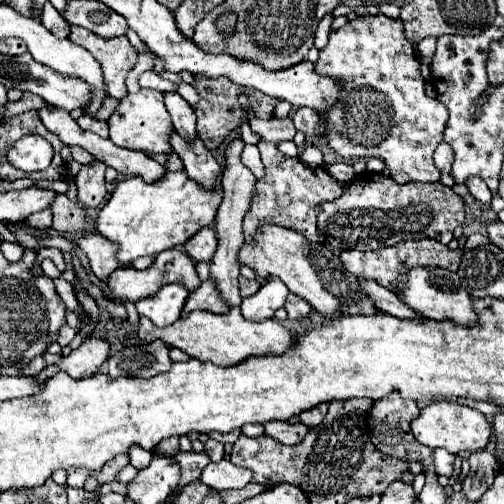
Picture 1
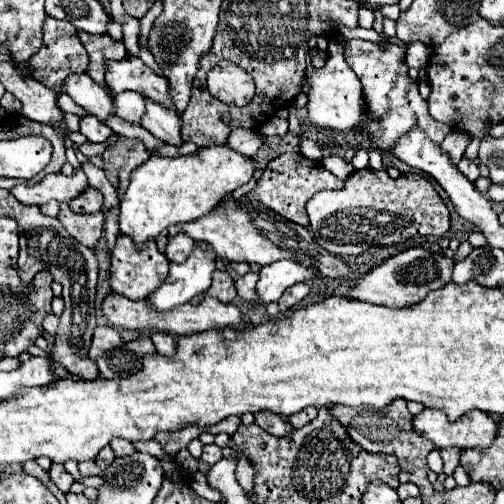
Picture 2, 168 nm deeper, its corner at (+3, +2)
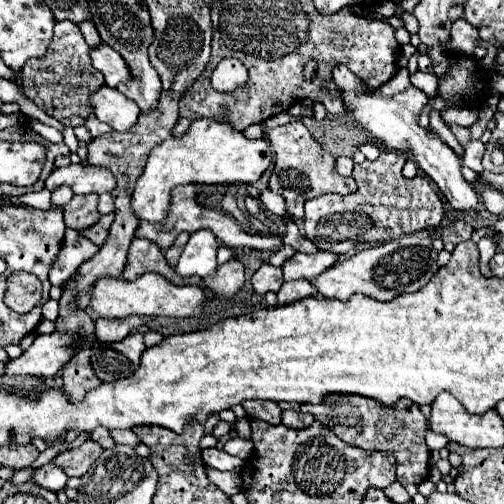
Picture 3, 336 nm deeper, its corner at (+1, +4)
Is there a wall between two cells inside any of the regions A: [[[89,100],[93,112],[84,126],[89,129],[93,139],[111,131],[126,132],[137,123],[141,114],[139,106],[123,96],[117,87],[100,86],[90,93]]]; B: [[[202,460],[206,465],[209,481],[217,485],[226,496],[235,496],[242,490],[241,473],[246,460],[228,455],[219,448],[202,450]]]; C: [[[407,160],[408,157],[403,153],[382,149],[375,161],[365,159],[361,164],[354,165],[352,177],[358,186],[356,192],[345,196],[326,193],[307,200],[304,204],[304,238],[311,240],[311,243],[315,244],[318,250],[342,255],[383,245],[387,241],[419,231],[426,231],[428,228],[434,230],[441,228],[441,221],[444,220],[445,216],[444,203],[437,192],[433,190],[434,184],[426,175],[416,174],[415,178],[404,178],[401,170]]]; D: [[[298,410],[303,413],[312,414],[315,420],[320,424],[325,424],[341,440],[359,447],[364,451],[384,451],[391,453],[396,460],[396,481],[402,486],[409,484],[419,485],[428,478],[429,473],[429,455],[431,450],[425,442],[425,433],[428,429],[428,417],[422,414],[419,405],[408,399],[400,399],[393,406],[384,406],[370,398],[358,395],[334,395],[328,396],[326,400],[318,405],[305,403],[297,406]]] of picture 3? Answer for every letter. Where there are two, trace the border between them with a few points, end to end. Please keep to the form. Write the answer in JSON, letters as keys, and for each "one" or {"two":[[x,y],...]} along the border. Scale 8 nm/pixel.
{"A":{"two":[[92,112],[103,121],[114,130]]},"B":{"two":[[206,466],[209,465],[220,470],[239,472]]},"C":"one","D":"one"}

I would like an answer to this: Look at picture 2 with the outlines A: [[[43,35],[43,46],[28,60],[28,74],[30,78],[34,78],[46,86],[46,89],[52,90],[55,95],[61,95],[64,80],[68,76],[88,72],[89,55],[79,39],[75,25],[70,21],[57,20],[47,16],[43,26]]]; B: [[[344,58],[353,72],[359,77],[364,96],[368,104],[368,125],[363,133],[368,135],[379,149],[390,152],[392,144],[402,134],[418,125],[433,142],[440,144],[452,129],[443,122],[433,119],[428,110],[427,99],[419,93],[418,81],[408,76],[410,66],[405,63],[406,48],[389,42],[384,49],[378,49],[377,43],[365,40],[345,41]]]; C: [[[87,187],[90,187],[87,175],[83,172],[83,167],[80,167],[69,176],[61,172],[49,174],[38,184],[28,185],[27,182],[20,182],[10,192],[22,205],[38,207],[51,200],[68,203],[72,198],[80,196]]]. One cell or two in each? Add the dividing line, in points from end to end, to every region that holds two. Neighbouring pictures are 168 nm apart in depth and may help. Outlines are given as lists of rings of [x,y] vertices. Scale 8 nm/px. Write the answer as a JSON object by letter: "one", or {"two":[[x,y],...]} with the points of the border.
{"A":"one","B":"one","C":"one"}

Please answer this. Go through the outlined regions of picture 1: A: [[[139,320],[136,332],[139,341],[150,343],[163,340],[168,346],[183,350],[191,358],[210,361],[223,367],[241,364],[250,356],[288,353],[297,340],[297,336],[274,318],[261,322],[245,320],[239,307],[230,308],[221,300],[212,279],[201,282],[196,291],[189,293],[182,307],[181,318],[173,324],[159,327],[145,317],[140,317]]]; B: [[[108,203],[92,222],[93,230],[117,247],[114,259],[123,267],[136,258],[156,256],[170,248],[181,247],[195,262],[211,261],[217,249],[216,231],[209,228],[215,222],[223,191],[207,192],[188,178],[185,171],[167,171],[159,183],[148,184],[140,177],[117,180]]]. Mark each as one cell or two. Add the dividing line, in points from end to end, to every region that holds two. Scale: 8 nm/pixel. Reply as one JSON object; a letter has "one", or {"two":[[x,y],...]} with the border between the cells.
{"A":{"two":[[230,309],[224,313],[194,310],[187,316],[181,317]]},"B":{"two":[[208,227],[202,227],[180,246]]}}

